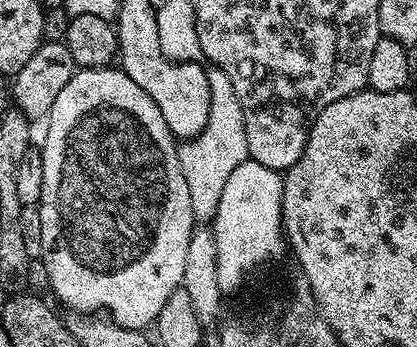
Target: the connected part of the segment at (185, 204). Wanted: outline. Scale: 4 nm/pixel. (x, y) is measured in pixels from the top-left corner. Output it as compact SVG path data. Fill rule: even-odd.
M90 67L77 70L75 75L66 81L62 93L54 97L54 105L46 120L48 132L44 135L44 147L40 151L42 157L42 197L38 204L42 217L42 249L40 255L44 259L44 275L52 286L52 291L65 303L72 313L103 313L113 323L126 329L148 329L155 324L158 313L162 313L162 305L170 298L176 288L184 282L186 269L186 249L190 249L190 237L194 230L190 189L186 189L186 177L182 177L180 152L158 105L144 92L126 73L111 67Z

